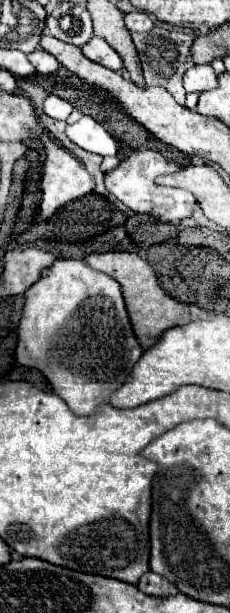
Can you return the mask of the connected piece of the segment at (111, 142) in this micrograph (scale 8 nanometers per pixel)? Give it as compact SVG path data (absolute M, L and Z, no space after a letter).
M82 116L76 124L66 126L66 136L86 152L100 156L116 156L118 142L106 132L106 128L90 116Z

